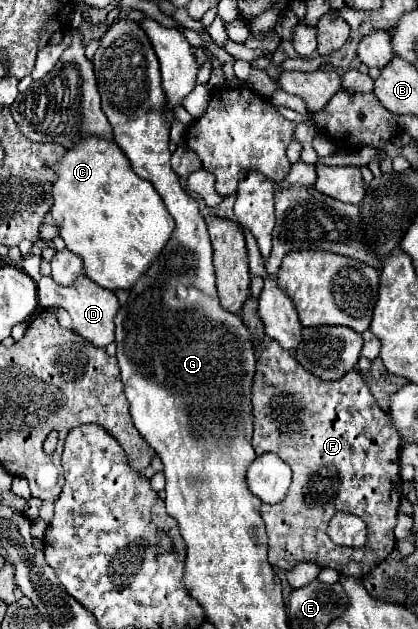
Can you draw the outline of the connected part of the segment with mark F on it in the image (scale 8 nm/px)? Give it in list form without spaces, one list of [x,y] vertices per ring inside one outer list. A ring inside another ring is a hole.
[[[270,344],[258,360],[252,386],[252,406],[254,406],[252,446],[256,454],[274,452],[292,468],[292,484],[286,498],[274,506],[262,504],[260,508],[268,532],[268,562],[282,570],[290,570],[300,562],[312,562],[320,568],[334,568],[340,576],[352,576],[356,580],[362,580],[364,570],[360,560],[366,558],[366,554],[374,556],[376,562],[384,560],[396,546],[394,526],[402,496],[400,434],[398,430],[392,430],[388,414],[382,408],[378,408],[374,396],[370,394],[358,370],[348,372],[340,380],[320,380],[308,370],[304,370],[292,358],[292,354],[282,350],[278,344]],[[336,512],[350,512],[366,522],[368,528],[366,548],[356,550],[338,546],[328,538],[326,526]]]

